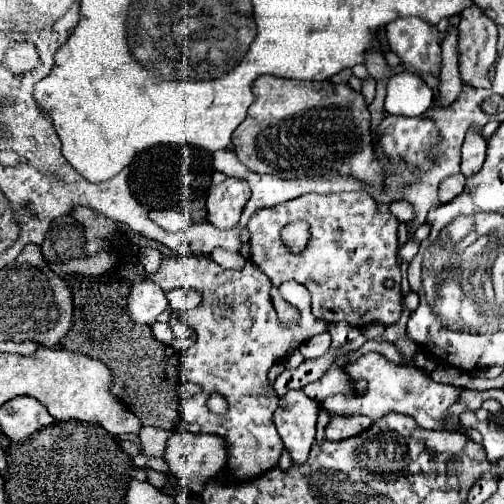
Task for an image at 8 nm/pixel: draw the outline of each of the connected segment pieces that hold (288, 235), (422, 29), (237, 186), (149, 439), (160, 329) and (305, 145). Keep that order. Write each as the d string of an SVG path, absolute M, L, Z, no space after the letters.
M292 222L282 228L282 242L292 254L300 254L310 240L310 226L306 222Z
M398 18L386 26L390 50L400 56L400 64L412 74L440 74L438 28L420 18Z
M226 178L222 184L212 186L206 198L208 222L216 228L230 230L238 224L240 214L250 198L250 186L240 178Z
M140 428L140 442L142 442L142 454L148 458L162 458L166 440L172 436L168 430L160 428Z
M154 322L154 324L152 324L152 332L154 332L154 336L156 336L162 344L172 344L172 340L174 340L174 334L172 334L172 330L170 330L168 324Z
M260 76L254 86L254 104L248 108L246 120L236 128L232 136L234 152L238 160L242 160L250 170L260 174L274 174L280 178L300 178L300 176L338 176L352 174L358 176L372 186L382 186L380 164L372 150L372 134L370 134L370 112L366 108L364 96L354 92L346 84L334 86L332 82L302 82L302 80L286 80L276 76Z

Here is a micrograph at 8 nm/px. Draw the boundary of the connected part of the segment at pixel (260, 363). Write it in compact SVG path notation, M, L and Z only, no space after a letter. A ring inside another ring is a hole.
M190 256L190 258L166 258L162 260L160 272L150 276L152 282L156 282L162 290L174 290L180 286L192 286L202 292L202 304L194 308L192 312L182 312L180 316L184 318L186 324L190 324L196 332L196 344L186 352L186 380L202 384L202 392L198 396L192 396L184 404L184 414L180 422L182 432L192 432L192 434L214 434L220 436L226 442L228 450L228 460L224 466L226 480L230 482L248 482L248 478L258 478L258 474L266 474L266 470L272 470L278 466L278 460L282 456L282 440L276 432L276 426L272 422L272 414L278 406L278 396L272 386L268 386L268 370L272 364L280 362L288 350L298 348L302 342L308 338L322 334L328 330L326 322L318 322L310 310L298 310L298 318L290 328L280 328L280 320L276 316L276 310L270 300L270 278L254 266L252 260L246 262L244 270L226 270L216 266L216 262L210 256ZM210 394L220 394L228 402L228 412L224 416L216 416L206 408L206 400Z

